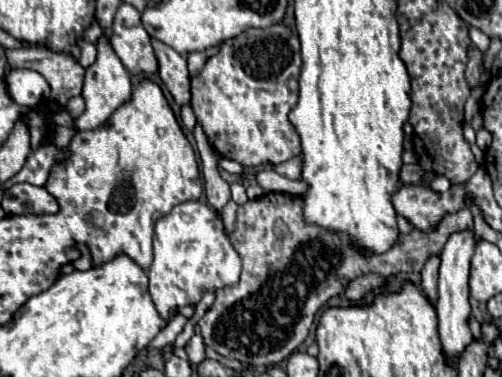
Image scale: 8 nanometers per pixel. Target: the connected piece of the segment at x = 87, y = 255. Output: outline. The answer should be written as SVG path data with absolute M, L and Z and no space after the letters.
M81 245L79 251L81 251L81 257L75 259L73 265L75 265L75 269L79 269L79 271L87 271L87 267L93 265L93 261L91 261L91 251L89 251L87 245Z

